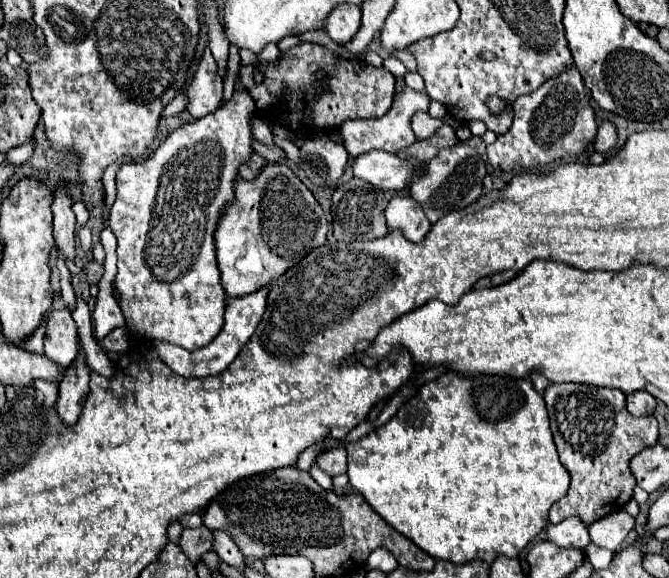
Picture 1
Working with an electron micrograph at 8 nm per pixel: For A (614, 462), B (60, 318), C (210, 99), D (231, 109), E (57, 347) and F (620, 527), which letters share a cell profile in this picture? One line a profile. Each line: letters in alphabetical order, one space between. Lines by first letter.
A
B E
C
D
F

